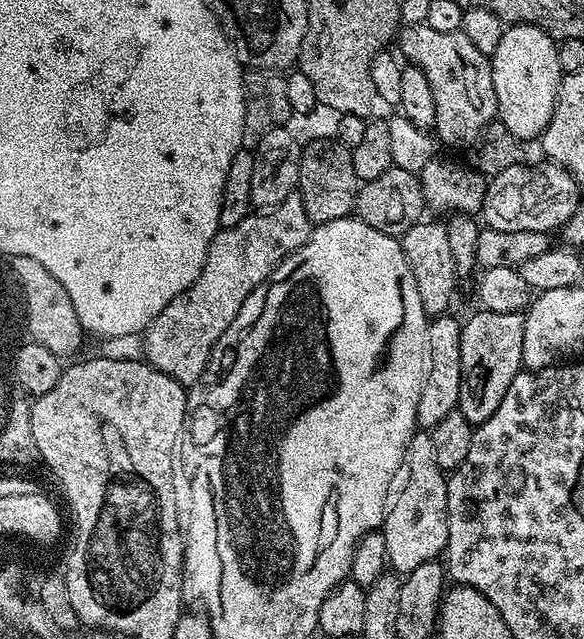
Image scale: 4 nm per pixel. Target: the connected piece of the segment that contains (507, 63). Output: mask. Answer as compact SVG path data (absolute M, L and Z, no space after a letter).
M522 25L507 26L501 36L501 44L497 44L497 52L489 55L493 92L497 96L497 108L499 109L498 121L503 122L505 128L509 128L509 132L513 132L513 136L517 136L520 140L538 139L553 116L555 101L559 95L559 81L564 75L561 64L557 60L558 51L556 39L548 36L544 30L536 26Z

